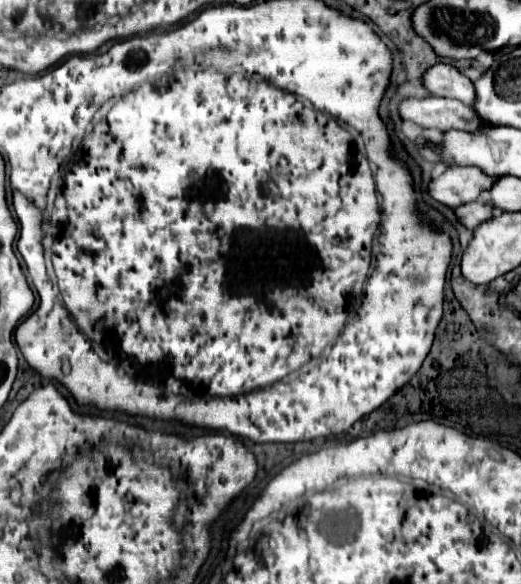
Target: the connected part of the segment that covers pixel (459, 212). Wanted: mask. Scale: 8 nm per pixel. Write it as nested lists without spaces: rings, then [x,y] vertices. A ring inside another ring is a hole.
[[[480,200],[476,202],[468,202],[468,204],[462,204],[454,210],[454,214],[458,216],[458,220],[468,228],[468,230],[474,230],[482,220],[488,220],[492,216],[492,208]]]

